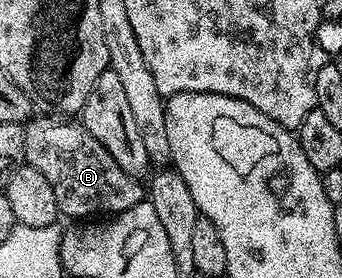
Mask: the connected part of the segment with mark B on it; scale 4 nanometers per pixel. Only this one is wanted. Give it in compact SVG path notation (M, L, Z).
M41 114L24 125L23 133L24 161L48 179L62 217L83 220L93 214L119 215L144 201L144 185L142 188L136 177L125 174L109 150L80 121Z

